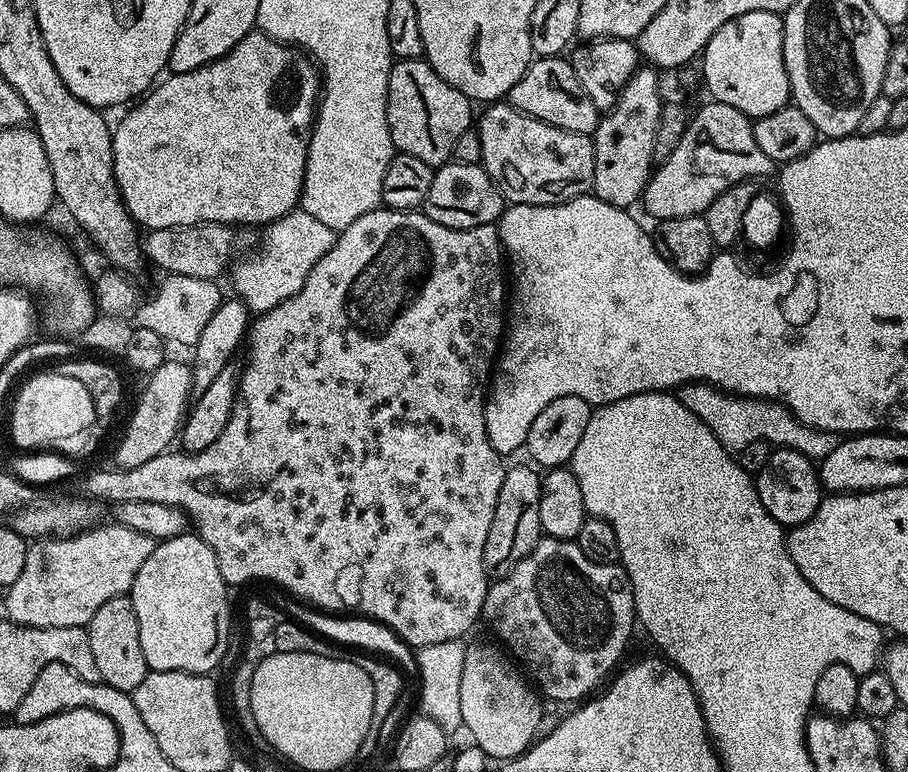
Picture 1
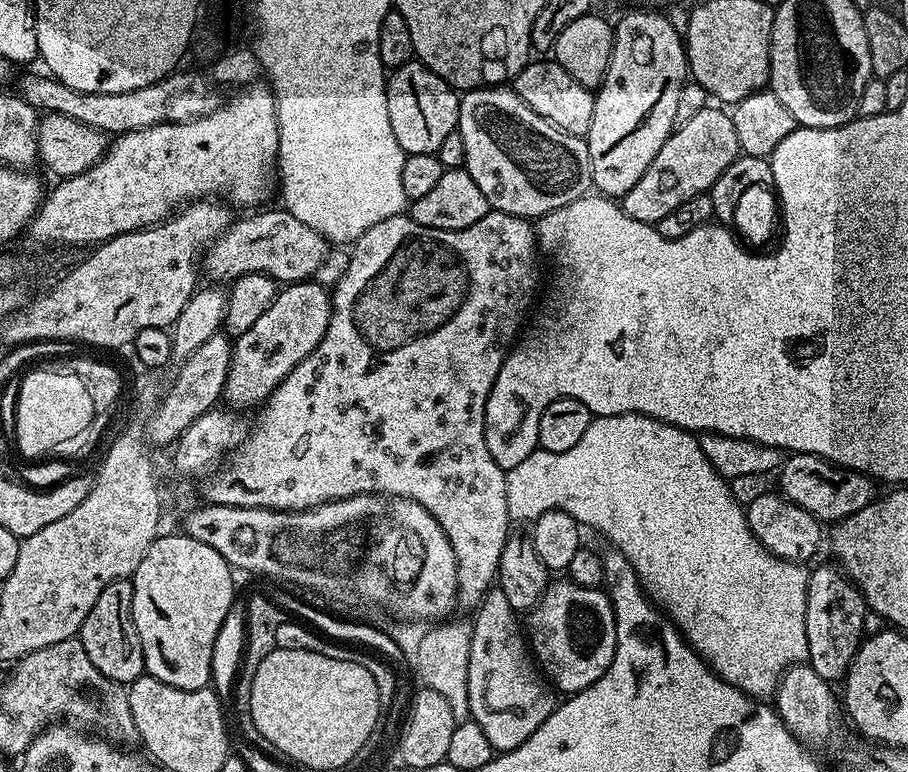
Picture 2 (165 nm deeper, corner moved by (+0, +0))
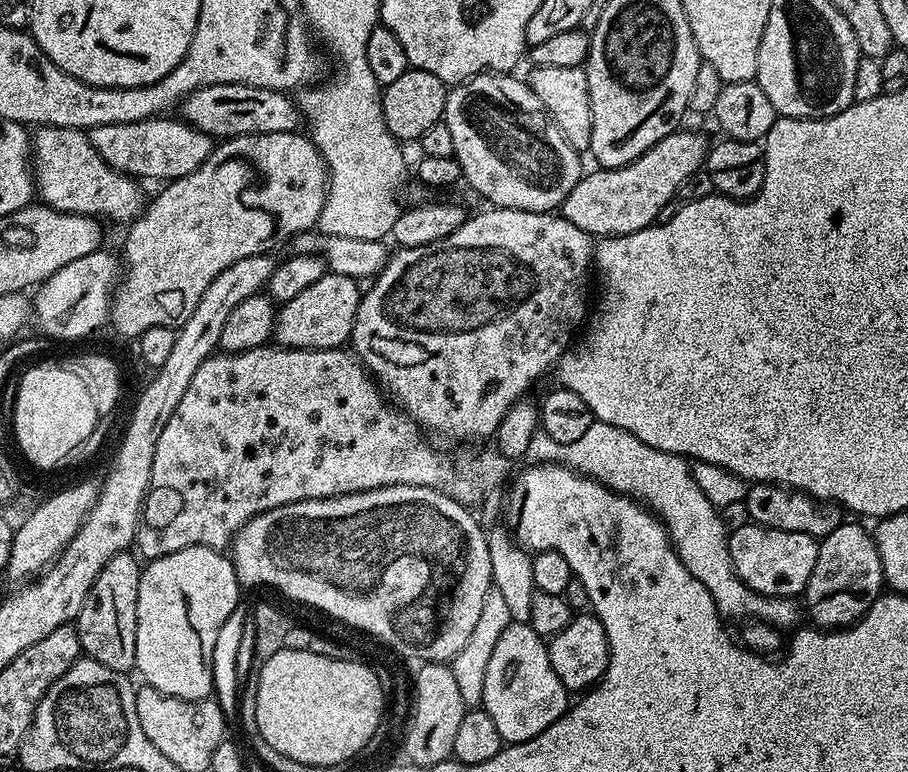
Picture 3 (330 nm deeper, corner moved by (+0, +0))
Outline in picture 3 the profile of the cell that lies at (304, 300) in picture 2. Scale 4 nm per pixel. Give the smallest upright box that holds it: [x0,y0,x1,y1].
[274,271,362,348]

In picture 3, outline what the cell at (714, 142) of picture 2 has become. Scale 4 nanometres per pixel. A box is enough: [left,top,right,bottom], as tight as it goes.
[559,130,710,238]

